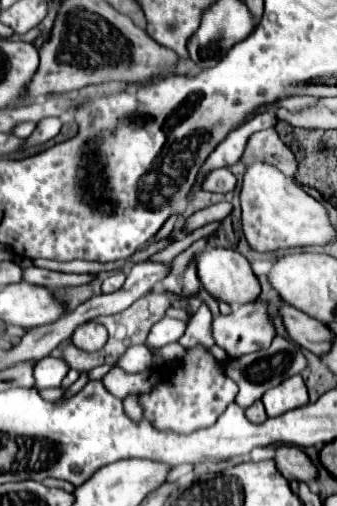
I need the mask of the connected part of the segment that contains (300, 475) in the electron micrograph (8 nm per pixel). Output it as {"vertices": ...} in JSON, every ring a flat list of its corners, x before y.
{"vertices":[[283,446,275,452,275,462,279,472,289,480,297,482,311,482,317,478,317,468,309,460,309,456,295,446]]}

